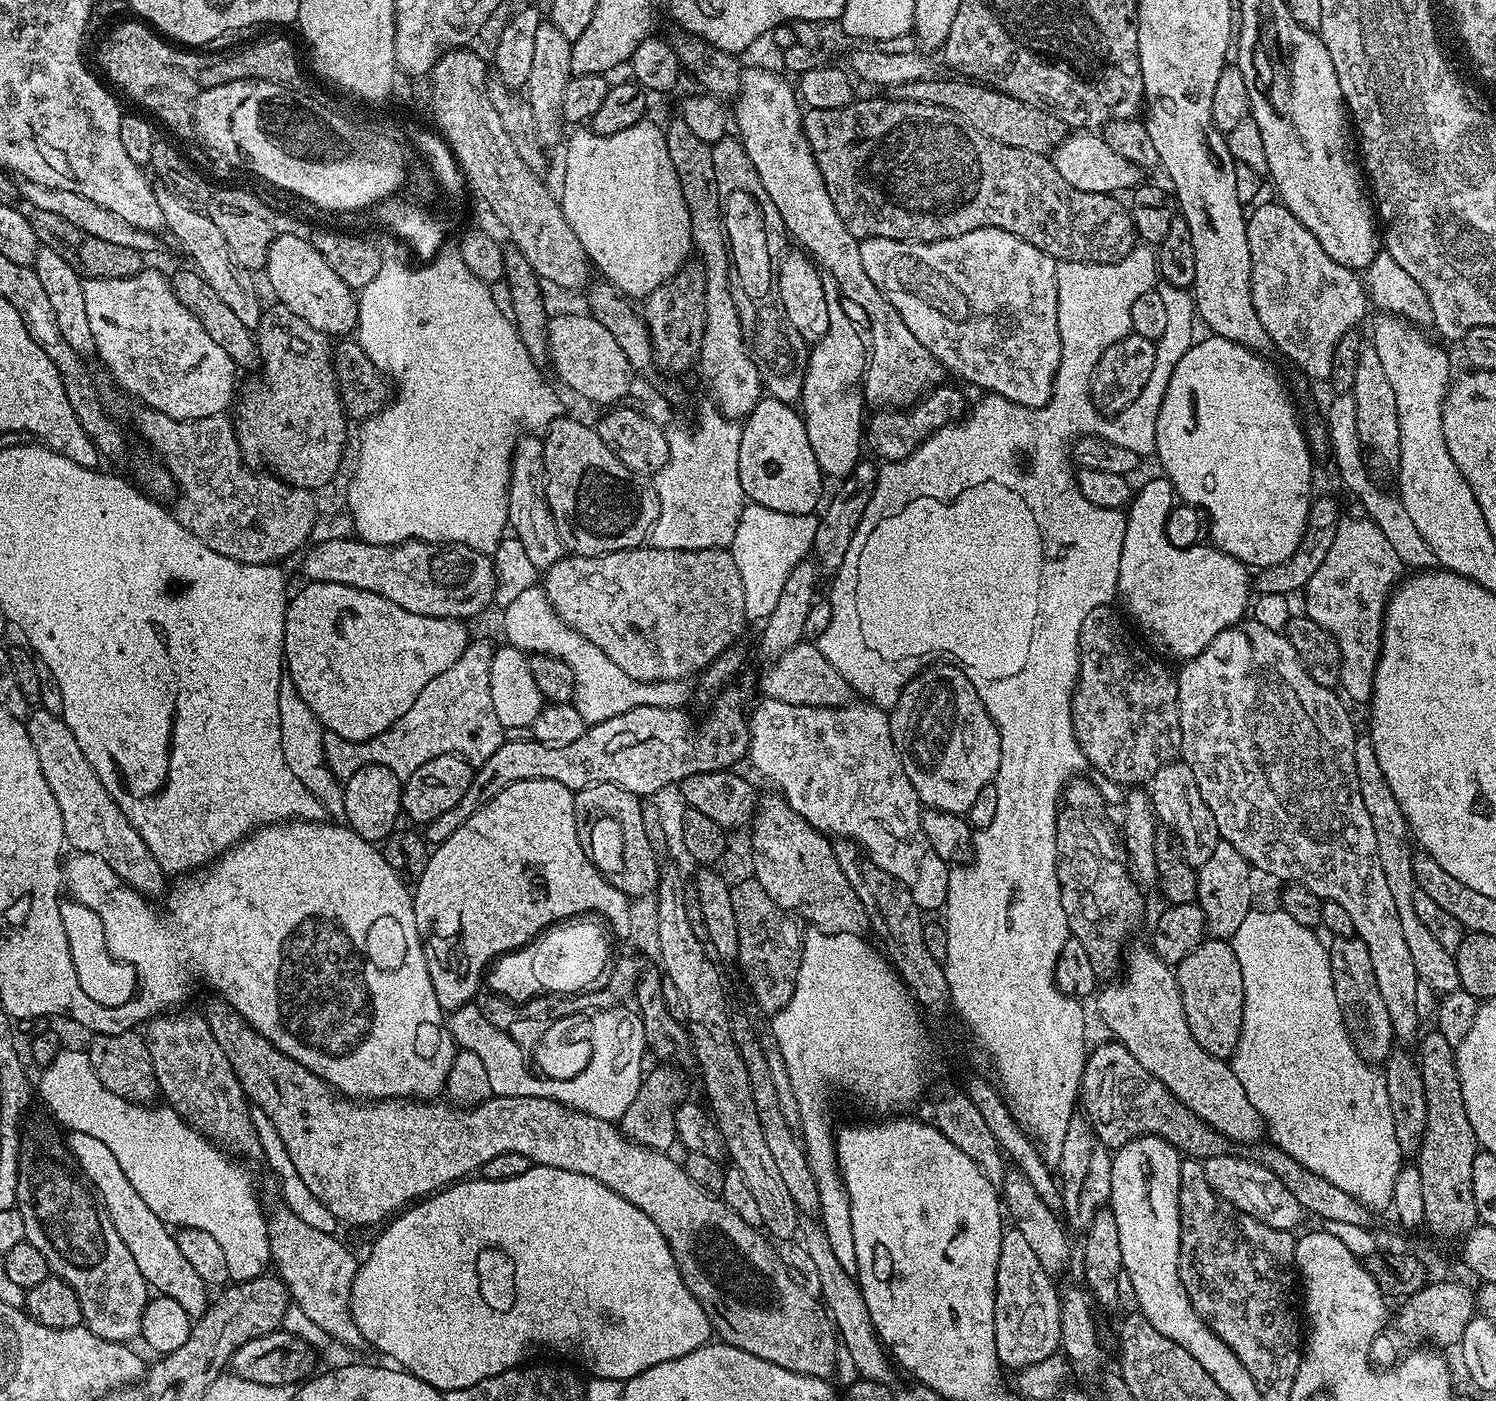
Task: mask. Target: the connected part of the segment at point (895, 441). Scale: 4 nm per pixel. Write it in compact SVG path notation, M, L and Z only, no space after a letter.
M948 382L941 384L939 388L932 389L931 392L921 396L915 404L905 407L903 410L873 411L872 421L869 419L866 424L867 447L869 449L872 447L881 456L881 461L904 460L910 454L914 454L914 450L918 450L918 446L922 442L926 442L926 438L930 438L932 433L938 431L939 428L945 428L947 424L961 419L969 411L970 400L967 400L958 389L951 388L950 384Z

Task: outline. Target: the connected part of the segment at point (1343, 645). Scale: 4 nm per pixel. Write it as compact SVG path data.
M1363 514L1345 515L1322 566L1318 566L1314 578L1302 590L1303 611L1338 642L1342 662L1338 688L1349 701L1367 705L1372 699L1384 629L1384 605L1401 576L1398 554L1382 538L1382 530L1374 521Z

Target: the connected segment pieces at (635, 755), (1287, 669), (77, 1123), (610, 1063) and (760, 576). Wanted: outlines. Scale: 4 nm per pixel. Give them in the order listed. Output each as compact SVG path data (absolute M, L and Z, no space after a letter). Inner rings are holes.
M735 686L725 688L707 712L700 732L692 725L684 708L638 706L626 710L626 714L606 718L606 722L587 725L582 738L567 746L546 746L531 738L505 739L498 750L473 771L466 794L462 794L450 810L423 825L422 835L432 846L446 842L470 814L502 794L506 786L514 786L514 782L549 780L562 782L562 786L573 790L589 788L591 784L616 784L633 796L643 798L699 772L731 769L748 755L748 716L739 690Z
M1251 618L1245 619L1242 626L1222 630L1214 638L1214 642L1210 642L1210 646L1202 650L1202 654L1198 654L1193 660L1183 661L1181 668L1184 669L1176 676L1178 710L1182 726L1180 751L1184 763L1190 766L1190 770L1194 770L1194 778L1198 778L1198 790L1202 790L1206 806L1210 806L1210 814L1214 814L1214 822L1220 831L1221 841L1234 846L1234 850L1238 850L1238 854L1242 854L1242 858L1246 858L1253 869L1260 871L1261 868L1262 871L1277 876L1280 882L1306 886L1314 890L1314 894L1320 897L1321 901L1333 900L1338 902L1338 906L1346 909L1346 914L1350 914L1350 922L1354 922L1356 935L1362 942L1366 942L1366 950L1370 950L1374 978L1378 982L1378 991L1386 1001L1386 1010L1390 1010L1390 1022L1395 1039L1400 1041L1408 1040L1412 1035L1415 1037L1421 1031L1422 1024L1422 1017L1418 1014L1414 1002L1416 990L1421 982L1414 970L1414 962L1410 959L1406 938L1402 935L1402 922L1398 922L1398 910L1394 910L1394 897L1390 894L1390 886L1386 886L1386 874L1382 874L1382 862L1378 862L1378 842L1374 842L1374 826L1370 826L1370 814L1366 814L1366 806L1362 806L1362 794L1358 790L1354 766L1354 746L1358 730L1352 726L1352 716L1347 708L1349 705L1333 689L1318 686L1318 682L1310 678L1294 646L1290 646L1283 632L1266 630L1266 626Z
M74 1054L59 1056L59 1059L55 1059L51 1063L48 1073L39 1074L38 1079L40 1081L40 1091L43 1092L44 1096L47 1096L48 1104L57 1112L60 1120L67 1122L74 1132L88 1132L93 1138L99 1138L113 1152L114 1158L118 1158L118 1166L122 1166L123 1172L126 1173L126 1178L130 1178L130 1186L134 1186L138 1190L139 1196L144 1199L146 1206L150 1206L150 1210L160 1213L164 1224L171 1224L171 1227L176 1230L182 1228L206 1230L206 1234L210 1234L210 1238L214 1238L214 1242L218 1242L218 1246L222 1246L222 1254L226 1254L226 1270L233 1281L253 1280L255 1276L265 1275L267 1268L264 1267L269 1267L272 1258L270 1238L268 1237L268 1216L266 1212L260 1209L260 1200L256 1197L256 1188L252 1185L252 1176L240 1165L243 1163L237 1162L224 1149L210 1146L210 1141L197 1128L191 1128L189 1124L184 1123L184 1119L177 1116L174 1109L167 1106L156 1108L157 1106L135 1104L118 1094L105 1092L102 1082L94 1074L94 1068L90 1066L90 1062L82 1058L76 1058Z
M475 1002L455 1009L454 1036L461 1049L478 1054L478 1058L482 1058L495 1095L503 1096L508 1092L508 1088L512 1088L512 1092L552 1092L550 1100L558 1100L567 1107L599 1120L619 1122L629 1109L630 1102L634 1101L634 1096L638 1094L641 1079L646 1072L646 1047L640 1014L632 1008L630 1010L620 1007L624 1006L608 1006L608 1016L600 1016L600 1020L596 1020L596 1057L592 1059L592 1068L588 1068L588 1072L584 1072L584 1076L576 1080L576 1084L536 1084L532 1080L524 1080L520 1068L516 1068L517 1048L512 1048L508 1039L504 1040L508 1033L502 1030L488 1032L490 1022L482 1018ZM508 1076L512 1076L512 1080L508 1080Z
M745 503L730 551L742 577L742 594L746 598L744 614L749 621L767 621L782 594L782 585L790 578L790 570L812 552L814 534L818 534L815 515L782 514L766 506Z

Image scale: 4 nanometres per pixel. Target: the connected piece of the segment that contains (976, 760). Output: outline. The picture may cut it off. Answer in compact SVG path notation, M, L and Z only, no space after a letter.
M952 662L943 663L944 664L929 663L927 665L927 667L929 666L928 669L925 667L923 670L917 671L909 684L900 691L900 697L896 705L891 708L888 721L890 722L892 737L896 743L896 749L902 758L902 766L906 770L906 778L910 778L910 786L914 786L921 805L928 810L966 814L970 810L970 806L974 806L974 798L978 798L978 793L982 791L982 786L986 786L995 781L996 775L998 774L998 766L1002 762L1002 742L998 734L998 726L990 718L990 714L986 709L984 709L982 698L978 698L978 694L974 690L970 678L965 674L964 669Z

